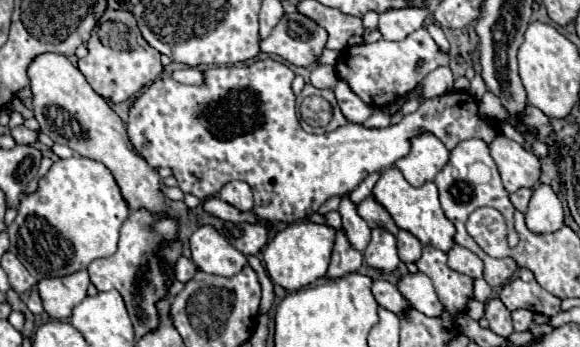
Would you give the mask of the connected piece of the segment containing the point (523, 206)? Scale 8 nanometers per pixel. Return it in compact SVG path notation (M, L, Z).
M521 188L513 194L509 194L513 206L519 210L519 212L525 212L527 210L527 204L529 204L529 198L531 198L531 190L529 188Z

